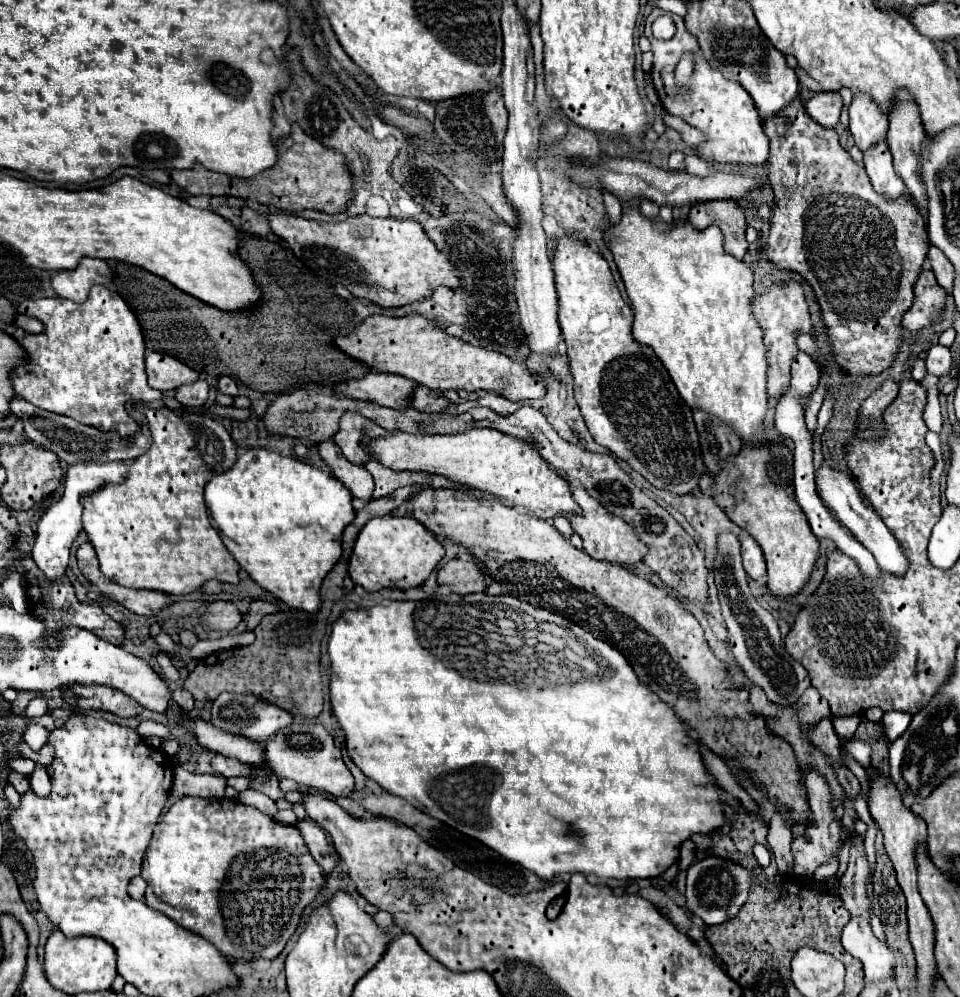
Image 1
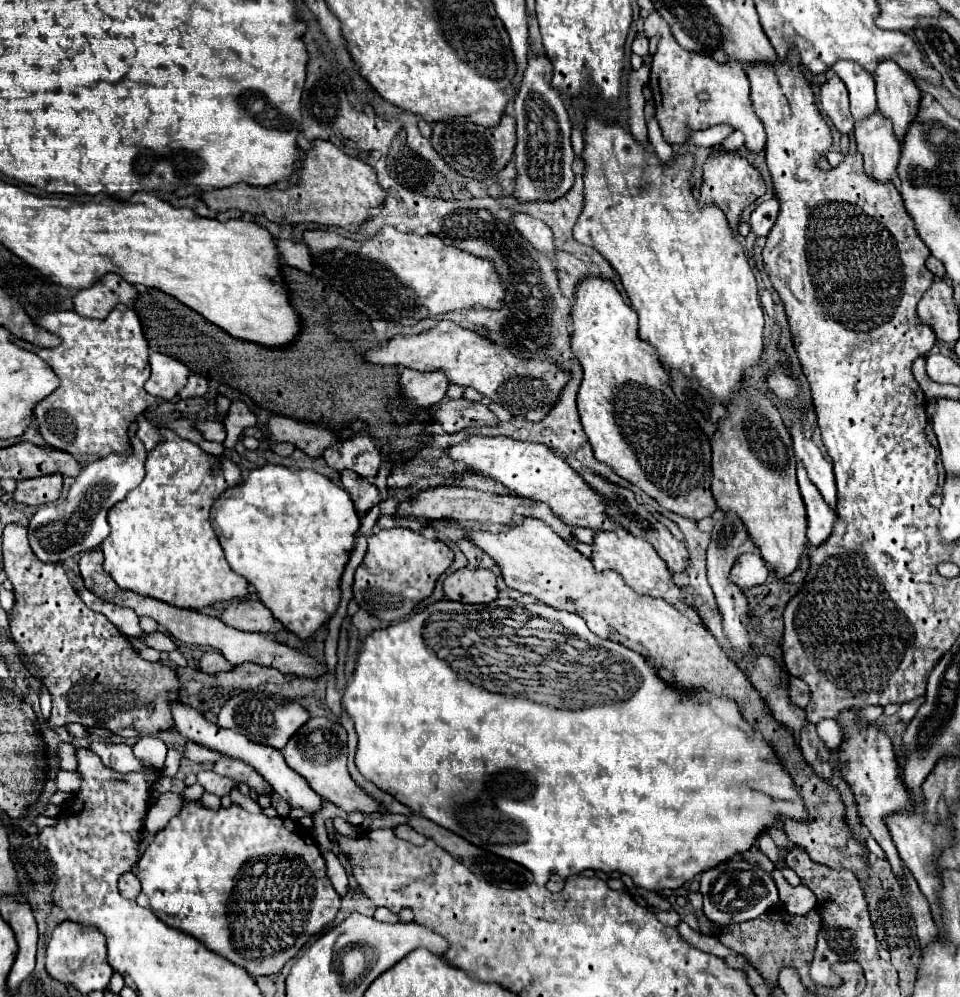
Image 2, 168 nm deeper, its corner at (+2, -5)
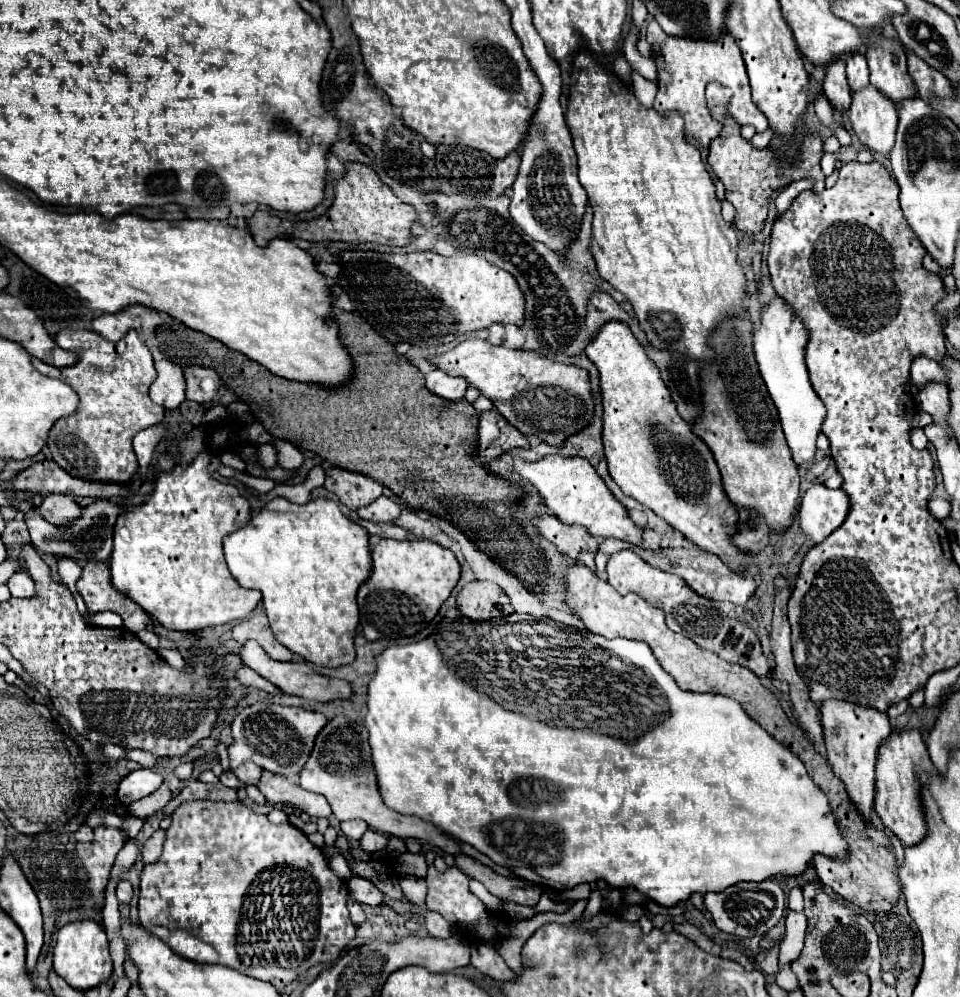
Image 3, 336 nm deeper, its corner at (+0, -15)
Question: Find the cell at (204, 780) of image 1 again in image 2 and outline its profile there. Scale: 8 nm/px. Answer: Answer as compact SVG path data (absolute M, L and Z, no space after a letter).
M200 771L200 773L198 773L198 783L200 783L206 791L216 793L218 797L228 795L228 793L238 785L238 783L232 781L230 777L220 777L220 775L216 775L214 771Z

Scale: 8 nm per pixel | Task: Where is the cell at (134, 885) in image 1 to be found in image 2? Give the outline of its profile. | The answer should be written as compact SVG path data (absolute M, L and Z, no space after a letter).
M128 871L128 873L122 875L122 879L120 879L120 883L118 883L118 889L120 889L120 893L122 893L124 897L136 899L138 893L140 893L140 881L138 881L138 877L136 877L132 871Z

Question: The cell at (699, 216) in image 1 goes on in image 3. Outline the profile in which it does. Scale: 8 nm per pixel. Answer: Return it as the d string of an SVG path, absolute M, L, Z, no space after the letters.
M714 83L710 87L706 87L706 101L708 101L708 111L714 119L718 119L724 129L722 135L718 135L712 143L710 143L710 155L708 155L708 165L712 167L714 175L724 183L726 187L726 199L734 205L736 209L736 217L732 221L733 225L740 231L753 237L759 233L766 220L768 213L768 199L770 195L780 189L782 185L788 185L796 179L804 179L804 177L812 177L816 179L814 191L822 191L824 189L824 175L820 171L820 157L824 155L822 151L822 141L818 137L806 137L802 143L802 153L800 153L800 161L796 165L790 163L780 163L768 149L752 149L752 145L740 135L740 127L738 123L734 123L728 115L726 115L726 105L730 99L730 89Z

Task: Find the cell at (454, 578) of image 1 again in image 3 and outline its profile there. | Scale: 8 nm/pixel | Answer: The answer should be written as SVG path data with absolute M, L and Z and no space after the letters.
M470 581L456 597L458 611L474 621L486 621L494 617L506 617L514 609L506 593L490 581Z

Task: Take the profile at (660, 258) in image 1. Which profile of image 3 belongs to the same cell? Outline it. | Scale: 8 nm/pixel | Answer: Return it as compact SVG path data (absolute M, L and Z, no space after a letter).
M578 51L574 59L574 71L572 71L572 85L570 85L570 103L566 113L566 123L574 137L574 149L578 155L578 179L580 185L588 193L588 201L594 209L594 221L592 221L592 241L590 241L590 253L596 261L596 269L602 279L606 279L614 289L618 289L634 307L634 313L638 317L640 329L646 335L648 345L660 349L660 351L680 351L686 359L712 363L714 361L714 349L710 347L712 333L724 323L726 319L742 317L742 311L746 311L746 299L748 299L748 279L744 275L744 269L738 263L738 237L730 223L726 223L720 215L720 201L714 195L714 183L710 179L710 173L706 165L702 163L700 151L690 145L684 139L684 123L678 113L672 113L668 117L658 115L654 109L642 107L634 95L632 89L622 85L614 75L608 75L600 61L592 57L588 51Z

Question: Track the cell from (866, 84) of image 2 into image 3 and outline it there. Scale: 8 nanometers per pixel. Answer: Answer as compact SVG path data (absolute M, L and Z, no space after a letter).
M850 55L846 59L846 75L848 75L848 85L852 93L868 85L868 65L866 65L864 55Z

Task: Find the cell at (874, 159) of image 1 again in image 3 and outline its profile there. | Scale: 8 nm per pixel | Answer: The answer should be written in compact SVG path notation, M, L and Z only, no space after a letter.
M866 87L866 91L862 91L862 95L852 95L852 107L848 111L848 117L850 117L854 133L858 135L860 143L864 147L868 147L872 153L880 153L884 157L888 157L892 153L896 125L898 125L898 111L894 111L894 107L890 107L890 99L882 99L882 95L878 95L878 91L874 91L874 87Z

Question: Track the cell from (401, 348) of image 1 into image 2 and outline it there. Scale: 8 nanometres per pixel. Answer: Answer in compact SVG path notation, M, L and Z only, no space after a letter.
M440 321L438 327L420 335L396 335L388 341L388 345L368 351L366 359L376 365L402 365L418 371L444 371L450 383L474 387L494 403L504 405L512 415L520 415L532 423L542 421L552 405L556 405L570 377L564 369L550 361L520 359L506 347L496 345L488 341L488 337L452 321Z

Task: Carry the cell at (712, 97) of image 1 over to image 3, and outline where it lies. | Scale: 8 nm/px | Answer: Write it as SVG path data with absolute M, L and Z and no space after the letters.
M652 19L646 29L646 39L648 43L652 43L652 59L658 65L658 95L654 99L654 109L660 115L670 115L670 111L680 113L684 119L684 135L688 141L700 145L702 149L708 149L710 141L722 133L722 123L712 119L706 107L704 89L708 83L720 83L722 87L732 89L728 115L738 125L752 125L756 133L768 129L766 117L754 107L750 99L750 85L744 61L738 45L734 43L734 39L730 39L728 33L722 43L694 43L694 39L674 39L666 35L662 27L658 27L658 23Z

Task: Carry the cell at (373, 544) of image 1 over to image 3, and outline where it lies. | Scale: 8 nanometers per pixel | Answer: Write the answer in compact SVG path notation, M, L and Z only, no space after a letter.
M382 539L372 549L372 573L358 589L360 625L368 641L410 637L424 629L450 597L460 577L456 555L434 541Z

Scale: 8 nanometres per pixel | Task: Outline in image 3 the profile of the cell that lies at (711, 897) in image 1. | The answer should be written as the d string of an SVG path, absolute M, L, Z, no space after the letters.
M766 879L760 883L740 881L720 893L706 893L704 905L712 913L714 925L720 931L736 937L754 937L754 935L766 933L780 921L786 907L786 895L774 879Z

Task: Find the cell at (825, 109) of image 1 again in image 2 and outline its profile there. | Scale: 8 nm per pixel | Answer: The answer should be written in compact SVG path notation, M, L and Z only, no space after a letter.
M830 77L820 91L820 103L824 113L832 119L840 133L850 133L854 129L852 113L848 107L848 89L840 77Z

